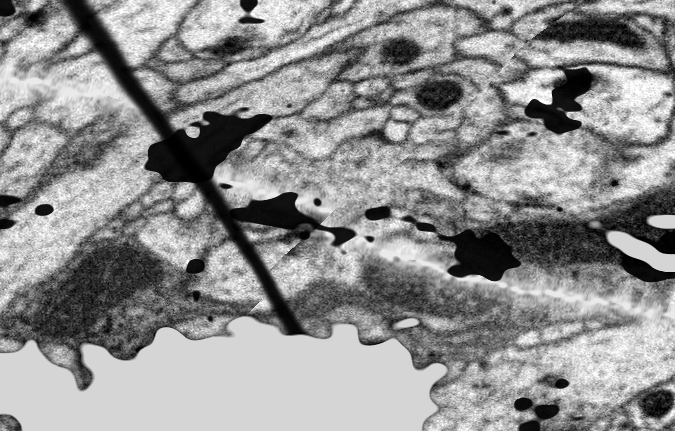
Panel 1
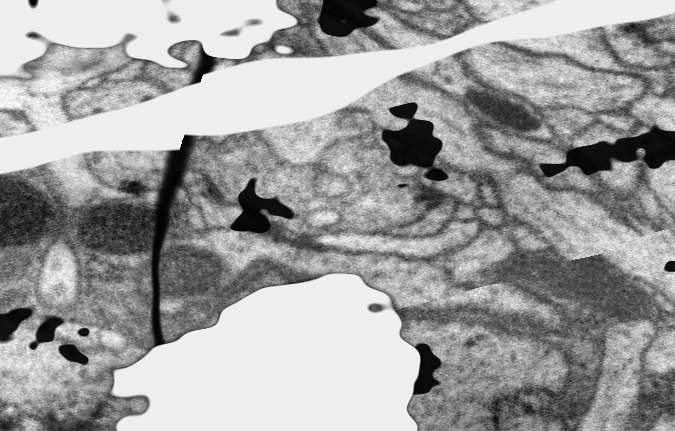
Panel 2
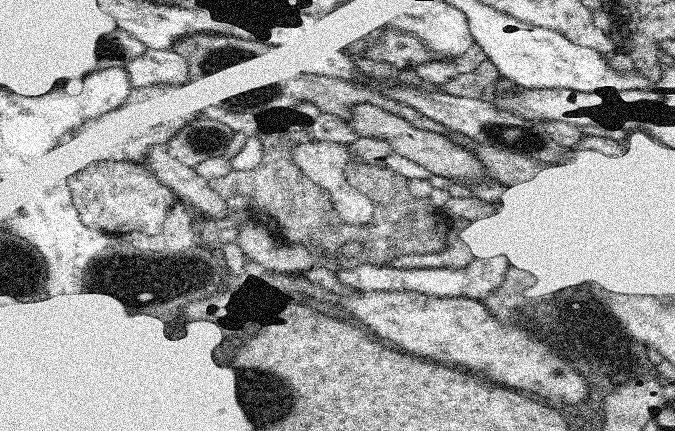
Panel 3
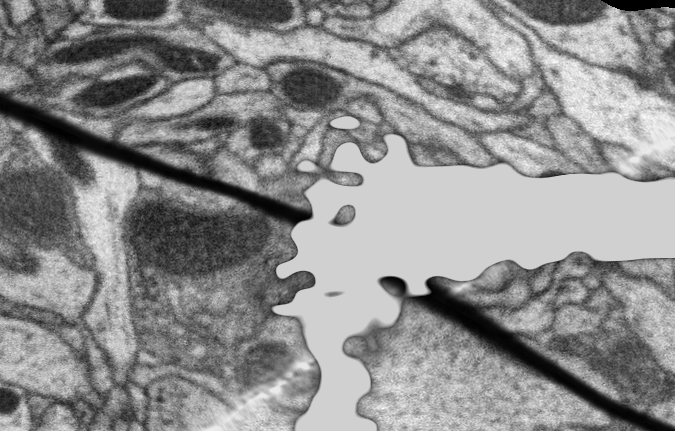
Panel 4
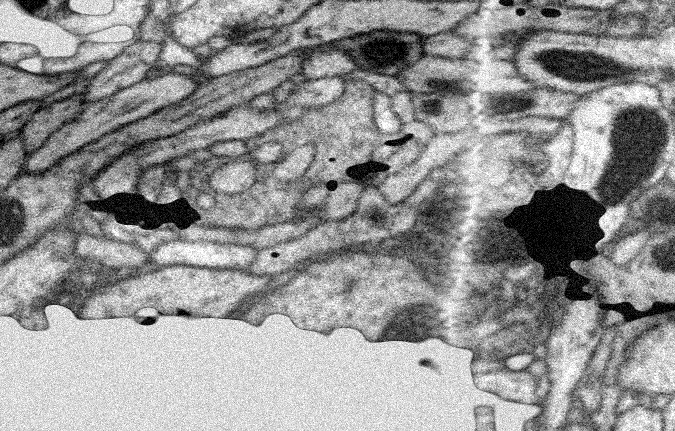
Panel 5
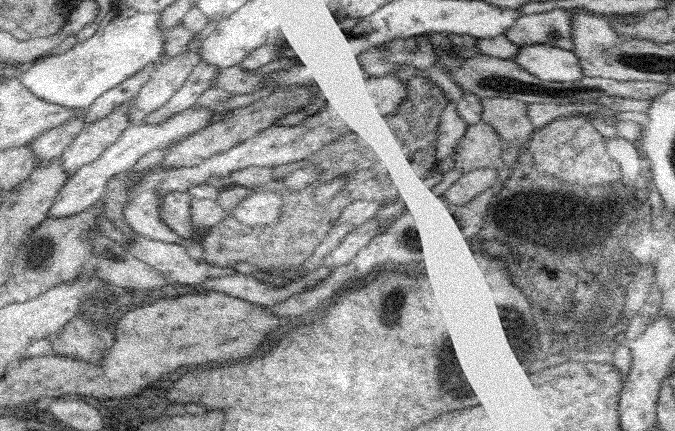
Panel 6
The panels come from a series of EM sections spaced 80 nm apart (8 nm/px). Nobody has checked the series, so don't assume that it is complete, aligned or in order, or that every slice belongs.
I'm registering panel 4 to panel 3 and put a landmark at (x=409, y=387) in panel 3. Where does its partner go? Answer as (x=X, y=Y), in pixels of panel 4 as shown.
(x=461, y=372)

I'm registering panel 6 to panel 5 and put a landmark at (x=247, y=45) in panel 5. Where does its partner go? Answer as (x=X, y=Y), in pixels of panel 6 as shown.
(x=285, y=61)

